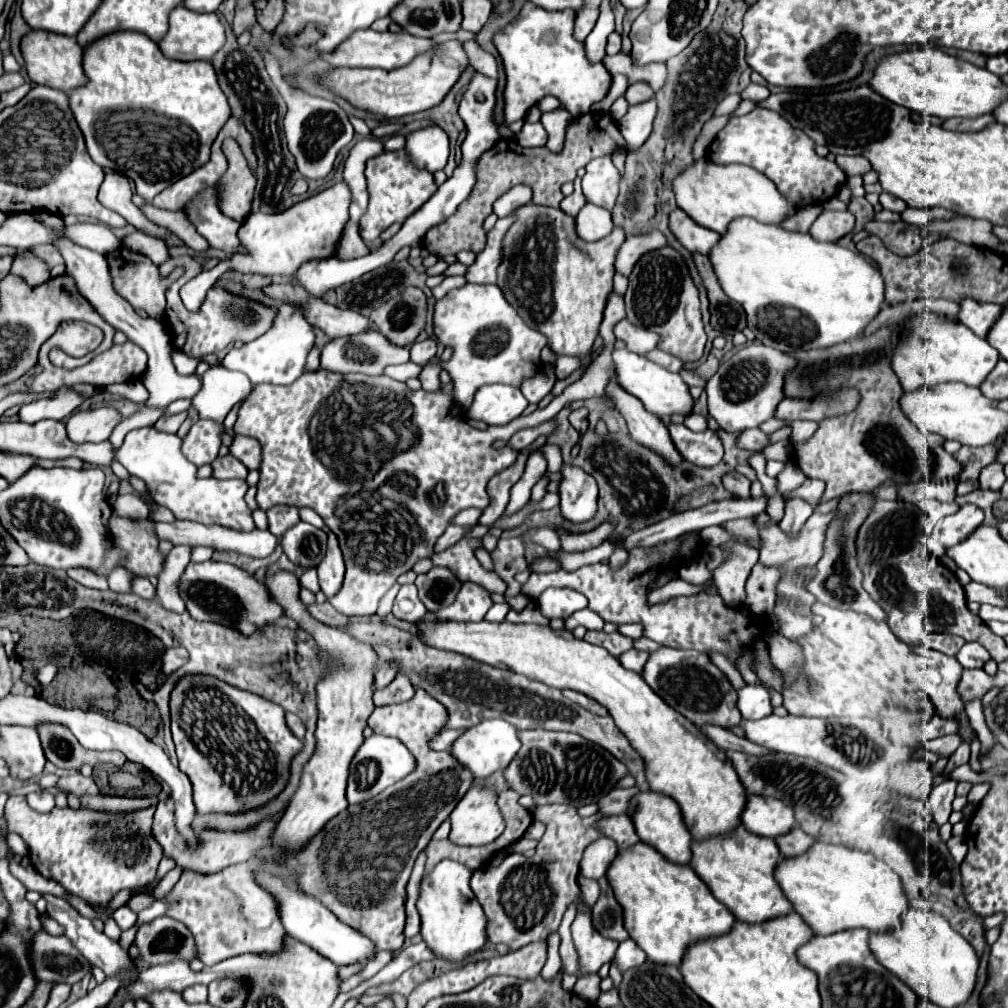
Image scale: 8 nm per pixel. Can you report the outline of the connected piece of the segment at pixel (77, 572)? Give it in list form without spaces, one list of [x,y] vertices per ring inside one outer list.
[[[70,568],[66,570],[68,576],[76,582],[80,582],[82,586],[88,586],[88,588],[98,588],[98,590],[106,590],[108,584],[106,584],[106,578],[88,570],[88,568]]]

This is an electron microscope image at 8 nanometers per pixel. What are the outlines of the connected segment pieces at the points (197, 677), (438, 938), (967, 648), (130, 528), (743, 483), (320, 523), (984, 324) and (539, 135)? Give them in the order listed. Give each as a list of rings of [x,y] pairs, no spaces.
[[[188,674],[174,684],[170,694],[170,728],[180,770],[192,782],[194,806],[200,814],[242,812],[268,802],[286,786],[290,760],[302,748],[302,742],[288,730],[284,710],[278,704],[206,674]]]
[[[440,860],[434,866],[434,870],[422,878],[420,894],[416,900],[424,942],[438,956],[454,962],[464,960],[466,956],[478,952],[486,944],[484,934],[486,918],[484,910],[480,910],[480,904],[476,902],[476,896],[470,890],[470,876],[472,876],[470,868],[452,860]]]
[[[968,642],[960,648],[960,652],[956,654],[956,660],[964,668],[982,668],[990,660],[990,654],[978,642]]]
[[[112,516],[108,522],[116,544],[124,548],[124,568],[140,576],[156,576],[162,570],[166,554],[158,552],[158,538],[152,520],[128,520]]]
[[[730,470],[722,476],[722,484],[728,492],[738,494],[740,498],[748,498],[750,496],[750,480],[742,474],[738,474],[736,470]]]
[[[302,508],[302,510],[300,510],[300,518],[302,518],[304,522],[316,526],[316,528],[324,528],[324,520],[322,520],[312,508]]]
[[[972,298],[960,300],[958,306],[960,306],[958,320],[980,338],[984,338],[988,334],[988,328],[992,326],[994,318],[998,318],[998,314],[1002,310],[1000,304],[986,304],[986,302],[978,302]]]
[[[524,122],[522,130],[516,134],[516,142],[522,148],[534,148],[534,146],[544,146],[546,144],[546,130],[540,122]]]

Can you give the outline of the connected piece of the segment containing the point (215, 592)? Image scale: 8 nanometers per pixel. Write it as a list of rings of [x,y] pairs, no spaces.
[[[190,562],[178,580],[178,594],[186,602],[192,618],[224,622],[224,626],[236,626],[242,634],[252,634],[252,630],[282,618],[280,606],[268,598],[268,590],[262,582],[254,580],[252,574],[224,562]]]

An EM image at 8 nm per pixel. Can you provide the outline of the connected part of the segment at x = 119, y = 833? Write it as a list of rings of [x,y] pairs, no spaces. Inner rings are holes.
[[[10,796],[6,802],[6,822],[8,822],[8,830],[20,834],[22,840],[28,846],[28,858],[32,862],[32,866],[44,876],[44,878],[52,878],[58,884],[62,884],[68,892],[80,896],[86,904],[90,906],[100,906],[106,908],[108,902],[120,892],[120,890],[130,890],[132,894],[148,894],[152,892],[152,882],[156,880],[156,870],[158,870],[158,862],[160,856],[154,854],[152,860],[152,852],[146,852],[146,846],[160,846],[156,842],[156,838],[152,838],[152,816],[154,816],[154,808],[144,808],[144,810],[134,810],[134,812],[98,812],[98,810],[90,810],[86,806],[80,806],[78,810],[74,808],[52,808],[46,814],[40,814],[36,810],[32,810],[26,802],[24,796]]]

